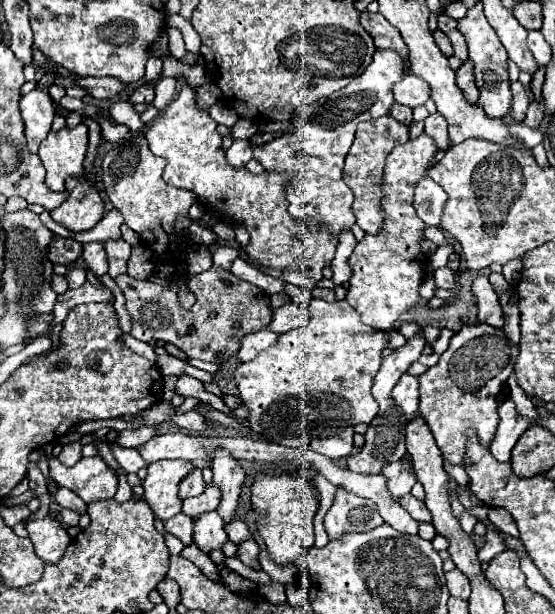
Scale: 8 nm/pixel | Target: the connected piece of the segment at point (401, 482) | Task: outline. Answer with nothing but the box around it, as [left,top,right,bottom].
[382,463,416,501]

